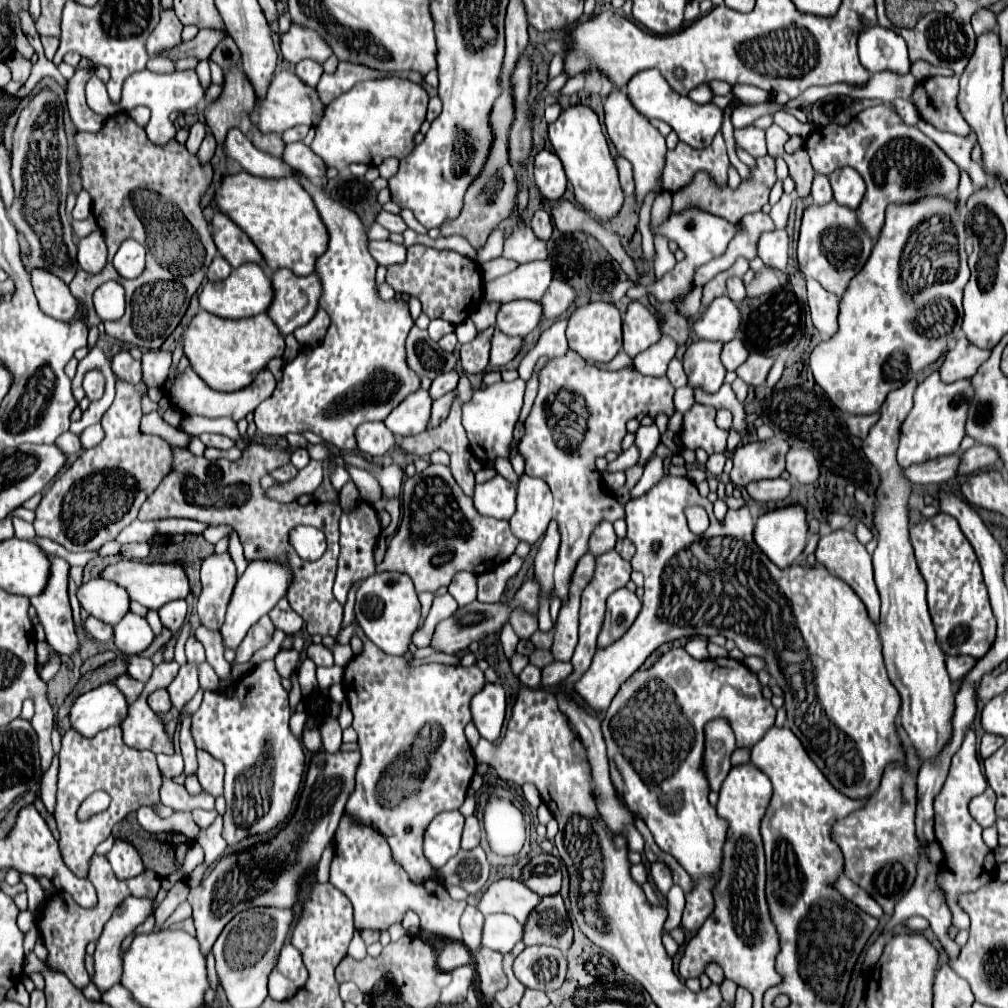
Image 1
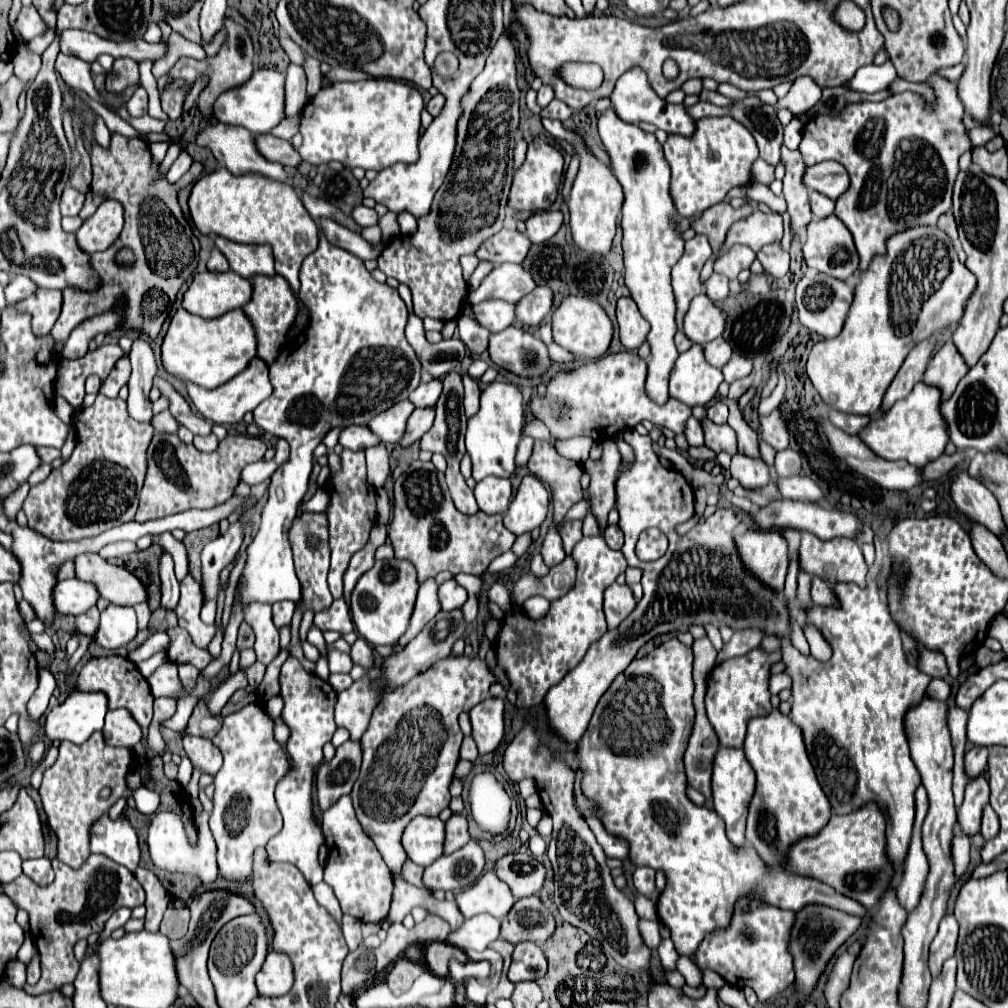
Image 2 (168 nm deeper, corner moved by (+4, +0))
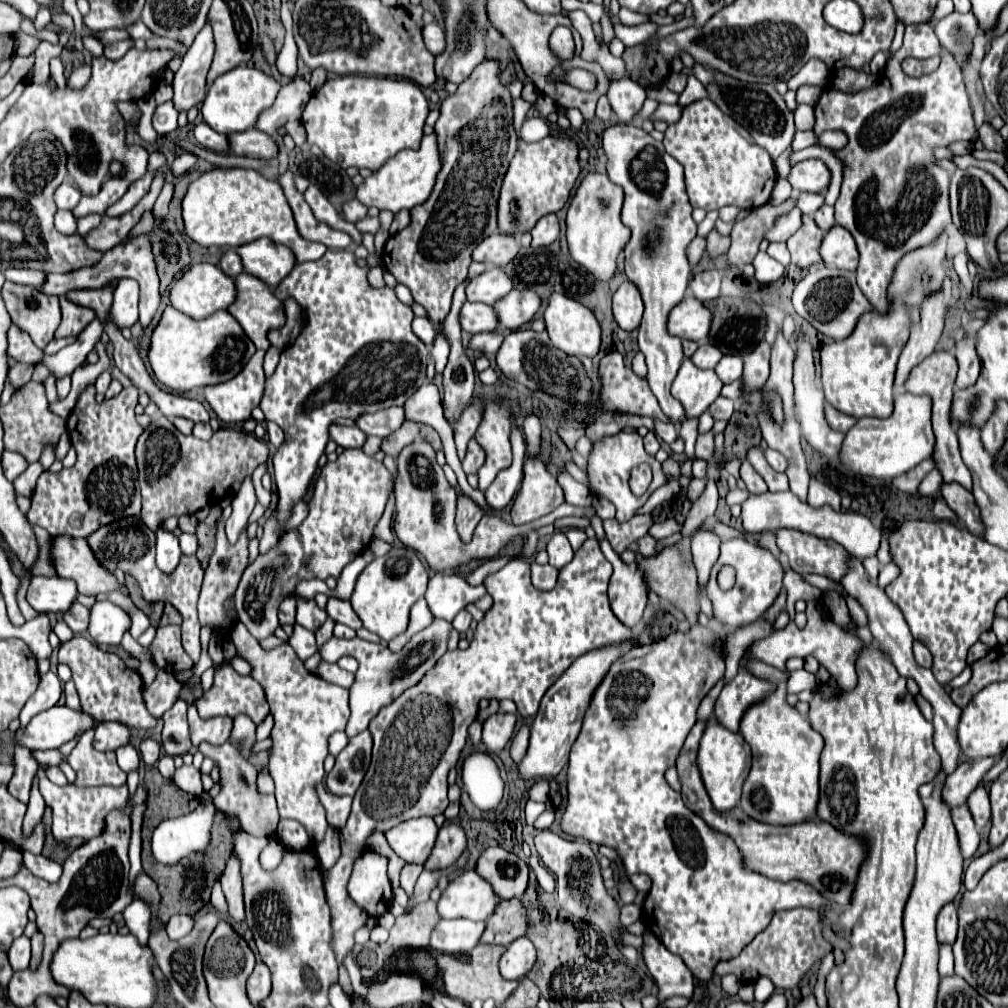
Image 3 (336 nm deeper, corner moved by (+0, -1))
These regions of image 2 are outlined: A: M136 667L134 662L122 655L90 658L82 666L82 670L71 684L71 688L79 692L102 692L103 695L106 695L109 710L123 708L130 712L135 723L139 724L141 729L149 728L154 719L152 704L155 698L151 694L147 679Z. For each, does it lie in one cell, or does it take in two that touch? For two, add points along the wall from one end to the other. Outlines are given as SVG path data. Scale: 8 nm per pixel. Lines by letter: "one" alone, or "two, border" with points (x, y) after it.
A: one

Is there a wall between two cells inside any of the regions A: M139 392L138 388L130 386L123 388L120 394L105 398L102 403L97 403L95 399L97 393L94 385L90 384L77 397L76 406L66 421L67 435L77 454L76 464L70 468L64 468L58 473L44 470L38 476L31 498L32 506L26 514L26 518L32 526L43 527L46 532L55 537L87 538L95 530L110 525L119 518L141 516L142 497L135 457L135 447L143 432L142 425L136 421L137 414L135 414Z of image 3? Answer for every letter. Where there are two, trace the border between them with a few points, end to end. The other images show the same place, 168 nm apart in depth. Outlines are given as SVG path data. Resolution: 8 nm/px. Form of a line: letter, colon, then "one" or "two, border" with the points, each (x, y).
A: one

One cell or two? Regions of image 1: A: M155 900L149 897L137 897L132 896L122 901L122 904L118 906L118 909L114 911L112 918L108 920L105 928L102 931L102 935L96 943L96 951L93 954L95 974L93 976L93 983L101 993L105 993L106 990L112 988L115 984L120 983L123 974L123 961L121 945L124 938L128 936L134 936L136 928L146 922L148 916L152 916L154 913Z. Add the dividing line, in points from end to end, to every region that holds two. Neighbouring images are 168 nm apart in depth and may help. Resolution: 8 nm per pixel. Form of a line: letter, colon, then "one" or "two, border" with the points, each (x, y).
A: one

